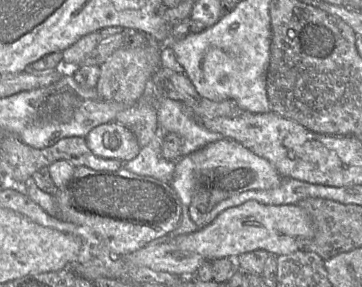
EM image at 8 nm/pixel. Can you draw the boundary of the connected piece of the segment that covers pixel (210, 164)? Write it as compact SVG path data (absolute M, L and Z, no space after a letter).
M222 139L205 145L191 153L195 166L195 190L189 214L193 222L202 224L206 215L220 201L248 190L265 190L277 187L282 177L271 163L256 155L239 142Z

